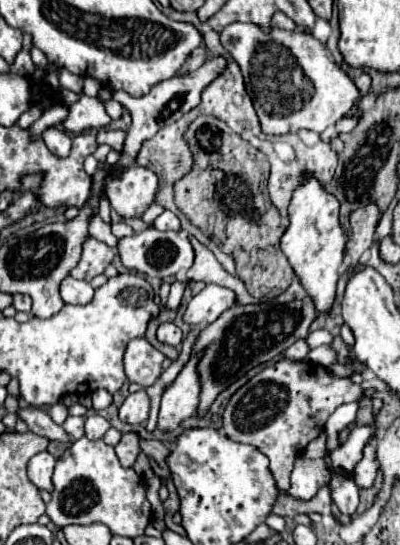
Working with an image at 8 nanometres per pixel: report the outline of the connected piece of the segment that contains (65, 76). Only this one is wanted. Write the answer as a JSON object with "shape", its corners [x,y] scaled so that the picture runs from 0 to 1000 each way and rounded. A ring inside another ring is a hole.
{"shape":[[[148,130],[148,152],[158,163],[173,163],[173,167],[188,167],[188,171],[208,171],[208,141],[203,138],[183,138],[173,130]]]}

